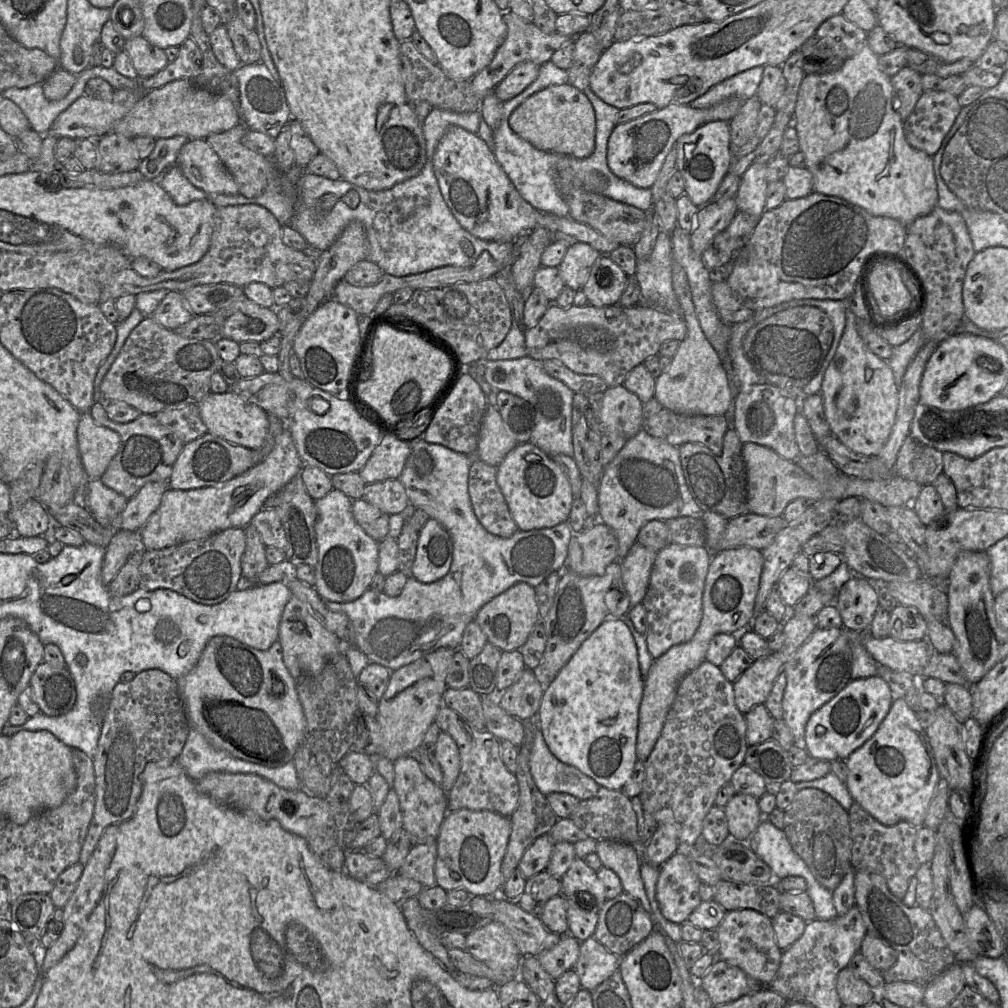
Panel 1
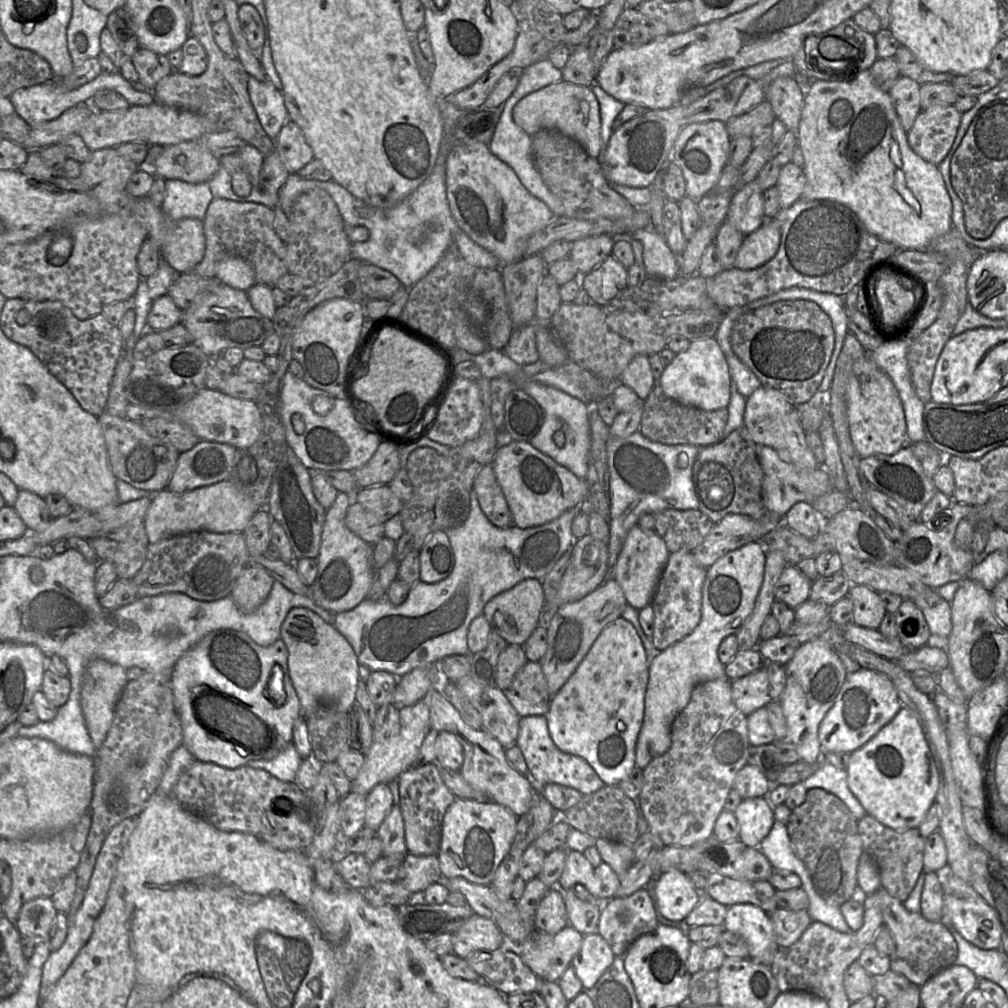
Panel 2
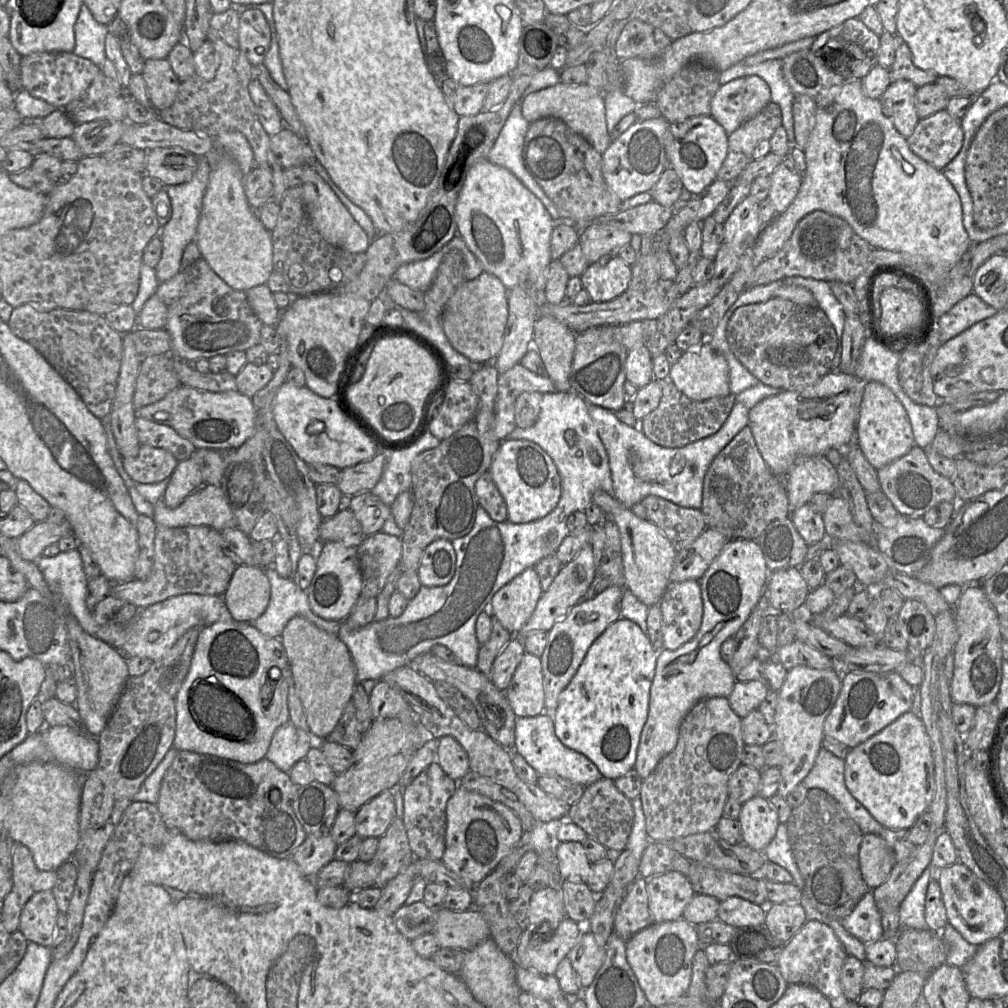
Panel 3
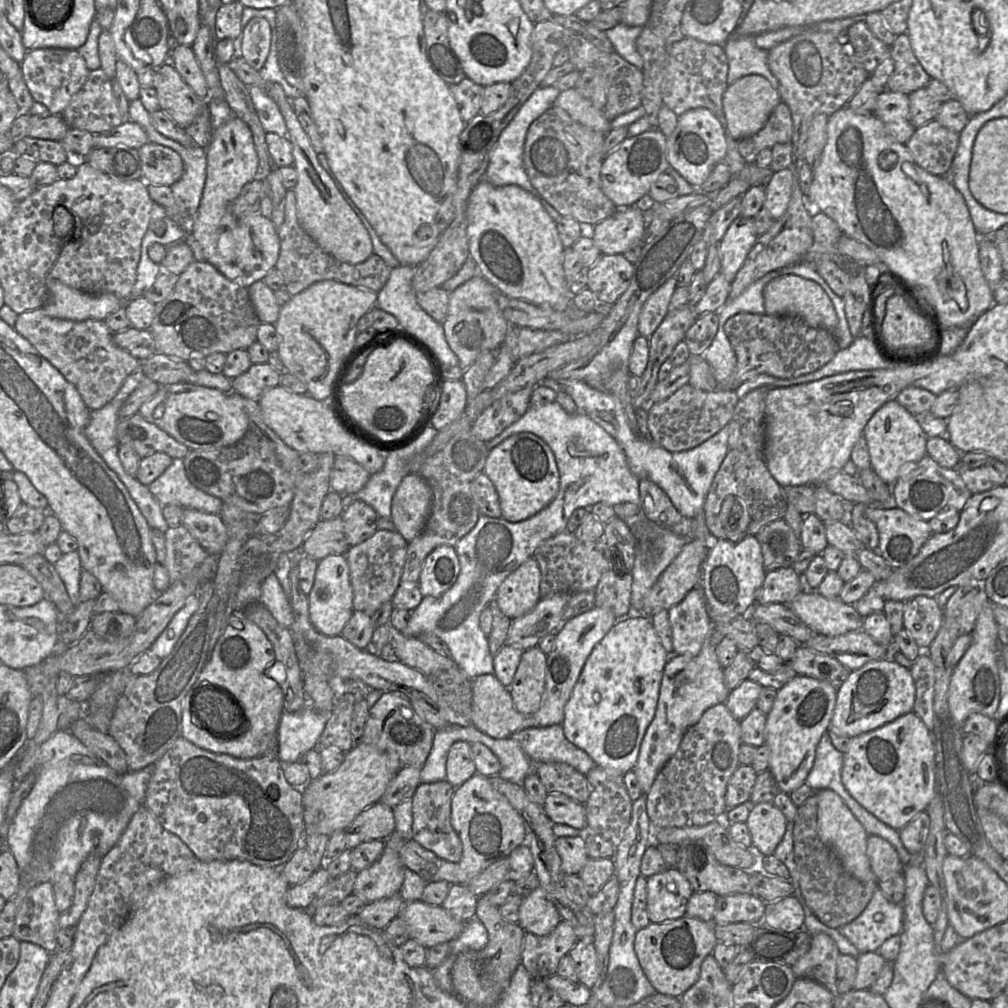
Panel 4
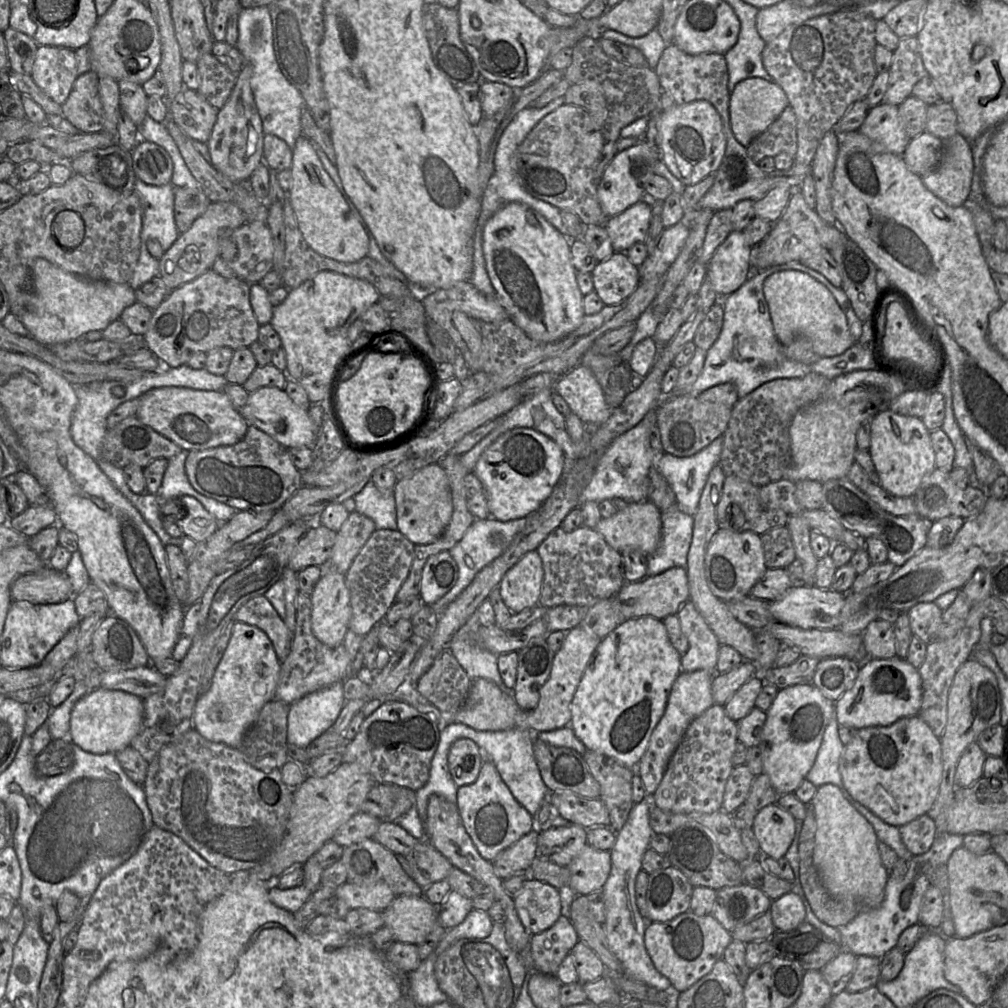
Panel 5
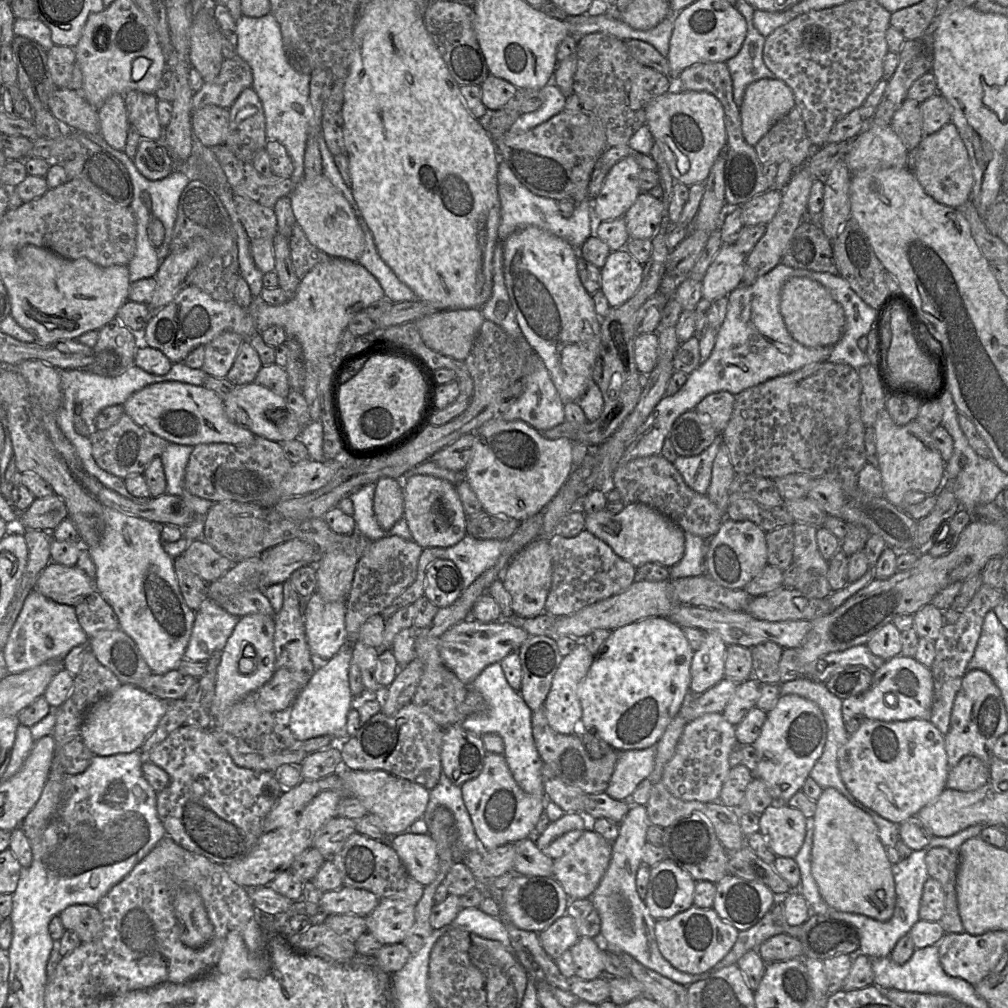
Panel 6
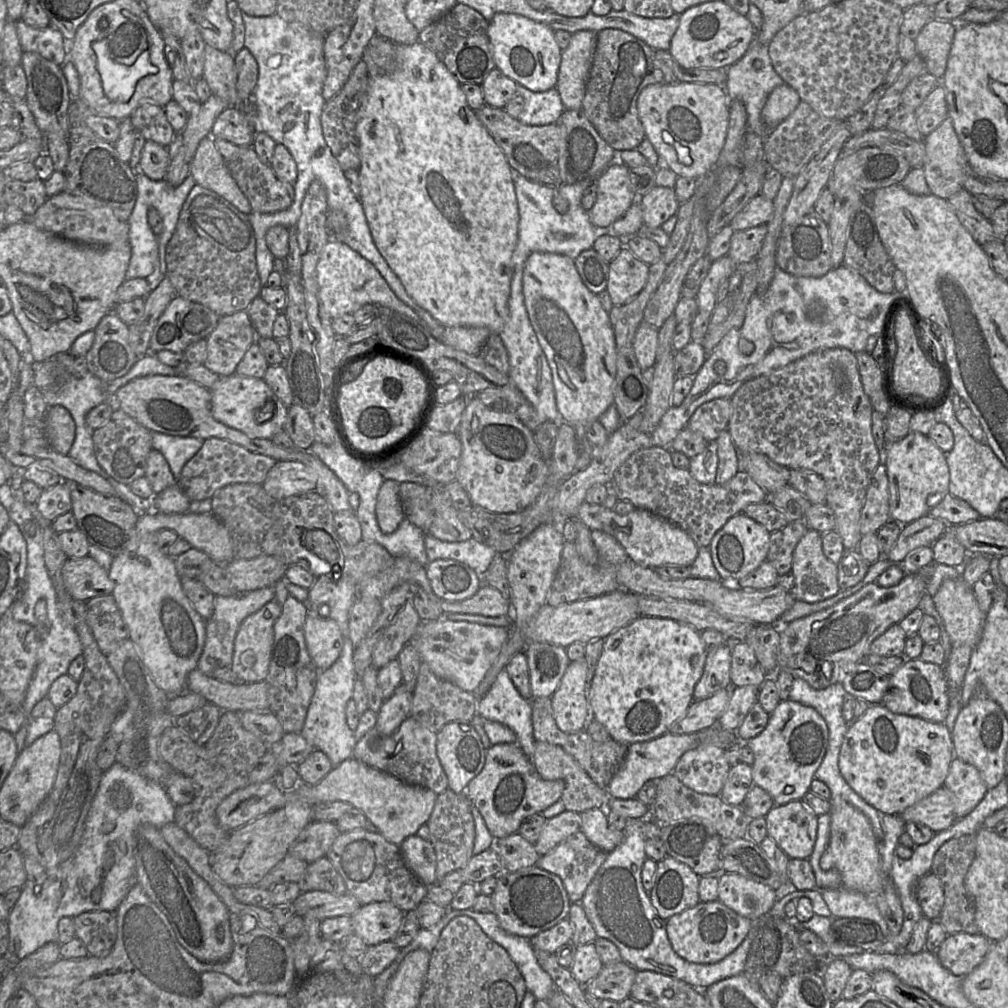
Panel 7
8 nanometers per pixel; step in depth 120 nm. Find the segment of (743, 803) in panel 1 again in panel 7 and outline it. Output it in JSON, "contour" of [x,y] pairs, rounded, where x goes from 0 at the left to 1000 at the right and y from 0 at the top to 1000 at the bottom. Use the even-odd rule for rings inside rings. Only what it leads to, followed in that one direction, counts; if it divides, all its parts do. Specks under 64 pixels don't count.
{"contour":[[[784,795],[769,799],[759,813],[762,830],[784,852],[803,852],[811,831],[811,809],[795,795]]]}

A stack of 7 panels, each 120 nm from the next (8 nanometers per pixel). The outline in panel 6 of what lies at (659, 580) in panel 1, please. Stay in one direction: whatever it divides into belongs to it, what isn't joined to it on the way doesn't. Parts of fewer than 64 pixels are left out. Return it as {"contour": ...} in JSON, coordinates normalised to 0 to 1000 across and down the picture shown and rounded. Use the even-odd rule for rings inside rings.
{"contour":[[[700,627],[694,643],[686,657],[685,688],[692,690],[719,673],[719,653],[722,640],[710,628]]]}

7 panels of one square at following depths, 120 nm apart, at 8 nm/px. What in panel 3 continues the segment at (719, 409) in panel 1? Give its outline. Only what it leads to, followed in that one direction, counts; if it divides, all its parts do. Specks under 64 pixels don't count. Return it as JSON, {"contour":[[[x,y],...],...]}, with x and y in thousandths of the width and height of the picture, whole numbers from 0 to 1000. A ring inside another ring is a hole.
{"contour":[[[702,337],[678,349],[666,363],[663,376],[675,389],[689,398],[724,391],[721,358]]]}

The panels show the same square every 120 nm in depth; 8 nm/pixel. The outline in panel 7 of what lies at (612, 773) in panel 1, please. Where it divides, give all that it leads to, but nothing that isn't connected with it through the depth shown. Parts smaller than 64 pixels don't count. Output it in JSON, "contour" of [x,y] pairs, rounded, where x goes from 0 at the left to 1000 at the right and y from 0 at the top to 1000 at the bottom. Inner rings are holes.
{"contour":[[[636,610],[599,634],[584,700],[606,733],[621,738],[644,735],[664,726],[680,709],[702,649],[694,629],[668,614]]]}

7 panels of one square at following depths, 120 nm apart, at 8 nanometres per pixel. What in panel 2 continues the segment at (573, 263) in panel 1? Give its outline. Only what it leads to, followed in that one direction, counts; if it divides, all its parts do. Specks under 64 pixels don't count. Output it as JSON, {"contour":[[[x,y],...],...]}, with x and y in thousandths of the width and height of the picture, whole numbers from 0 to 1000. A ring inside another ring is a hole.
{"contour":[[[604,233],[586,234],[567,241],[564,256],[574,273],[587,269],[594,261],[606,253],[610,237]]]}

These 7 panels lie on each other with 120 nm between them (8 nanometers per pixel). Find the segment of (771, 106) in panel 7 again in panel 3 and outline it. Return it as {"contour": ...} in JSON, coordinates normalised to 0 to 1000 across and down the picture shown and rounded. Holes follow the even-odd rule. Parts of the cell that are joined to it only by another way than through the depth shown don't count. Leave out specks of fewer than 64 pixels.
{"contour":[[[734,76],[714,85],[705,100],[704,115],[724,133],[764,101],[764,86],[756,77]]]}

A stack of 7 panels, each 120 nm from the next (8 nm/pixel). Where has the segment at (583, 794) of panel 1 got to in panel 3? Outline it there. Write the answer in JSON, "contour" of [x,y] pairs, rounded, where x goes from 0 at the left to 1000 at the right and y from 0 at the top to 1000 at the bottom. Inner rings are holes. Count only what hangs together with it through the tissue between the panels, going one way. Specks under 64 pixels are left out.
{"contour":[[[548,708],[512,712],[510,743],[534,767],[535,770],[555,770],[579,781],[598,770],[592,760],[580,749],[563,742],[551,728]]]}

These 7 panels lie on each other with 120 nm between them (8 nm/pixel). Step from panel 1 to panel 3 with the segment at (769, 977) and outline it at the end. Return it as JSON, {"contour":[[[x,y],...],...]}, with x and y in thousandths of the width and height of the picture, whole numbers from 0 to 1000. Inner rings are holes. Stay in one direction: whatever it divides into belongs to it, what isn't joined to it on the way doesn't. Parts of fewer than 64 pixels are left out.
{"contour":[[[726,889],[714,895],[712,911],[732,921],[759,918],[760,900]]]}

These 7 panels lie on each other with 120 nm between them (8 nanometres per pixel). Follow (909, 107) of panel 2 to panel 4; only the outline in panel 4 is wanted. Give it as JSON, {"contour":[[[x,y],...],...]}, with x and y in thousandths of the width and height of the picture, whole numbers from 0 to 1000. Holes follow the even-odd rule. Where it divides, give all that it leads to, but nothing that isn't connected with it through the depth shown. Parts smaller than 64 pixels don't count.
{"contour":[[[881,88],[872,93],[866,113],[878,124],[882,134],[899,143],[909,127],[903,119],[902,94]]]}

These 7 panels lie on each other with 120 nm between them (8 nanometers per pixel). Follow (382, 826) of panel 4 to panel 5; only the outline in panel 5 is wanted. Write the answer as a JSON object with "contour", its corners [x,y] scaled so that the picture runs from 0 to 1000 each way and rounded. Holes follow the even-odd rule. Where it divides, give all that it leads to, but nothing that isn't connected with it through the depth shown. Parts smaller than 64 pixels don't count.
{"contour":[[[355,806],[337,819],[329,833],[339,840],[344,840],[361,831],[370,831],[378,813],[361,806]]]}

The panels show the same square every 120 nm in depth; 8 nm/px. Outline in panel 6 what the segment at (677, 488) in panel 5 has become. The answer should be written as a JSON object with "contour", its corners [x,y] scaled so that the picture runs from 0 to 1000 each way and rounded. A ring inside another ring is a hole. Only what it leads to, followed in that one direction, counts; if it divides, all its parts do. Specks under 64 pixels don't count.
{"contour":[[[715,432],[691,452],[673,452],[668,458],[680,479],[693,490],[701,490],[705,479],[708,455],[716,439]]]}

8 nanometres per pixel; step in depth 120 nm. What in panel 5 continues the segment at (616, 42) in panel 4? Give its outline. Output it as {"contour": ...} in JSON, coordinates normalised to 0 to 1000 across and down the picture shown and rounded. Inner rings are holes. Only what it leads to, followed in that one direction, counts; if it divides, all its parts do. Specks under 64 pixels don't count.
{"contour":[[[651,28],[636,37],[625,37],[606,29],[600,30],[594,35],[594,38],[606,39],[633,48],[640,55],[642,65],[647,68],[651,67],[658,51],[663,45]]]}

